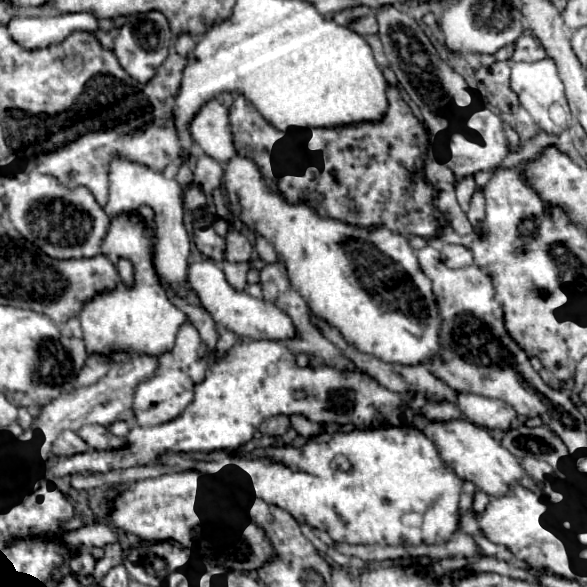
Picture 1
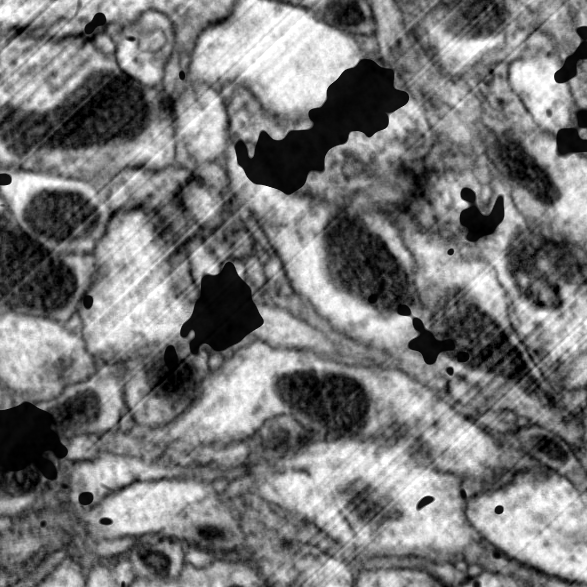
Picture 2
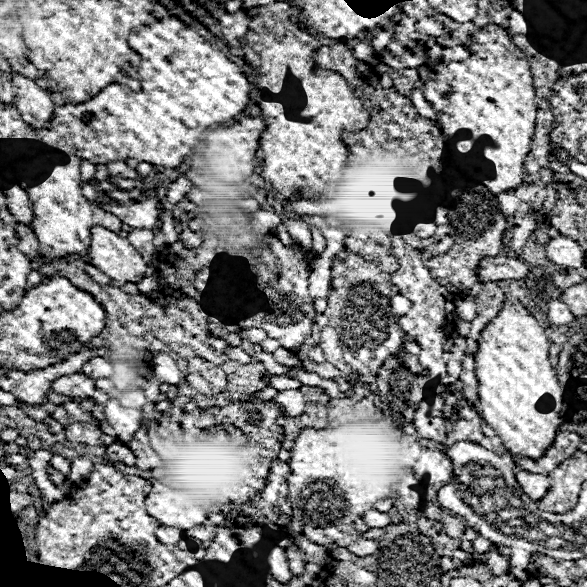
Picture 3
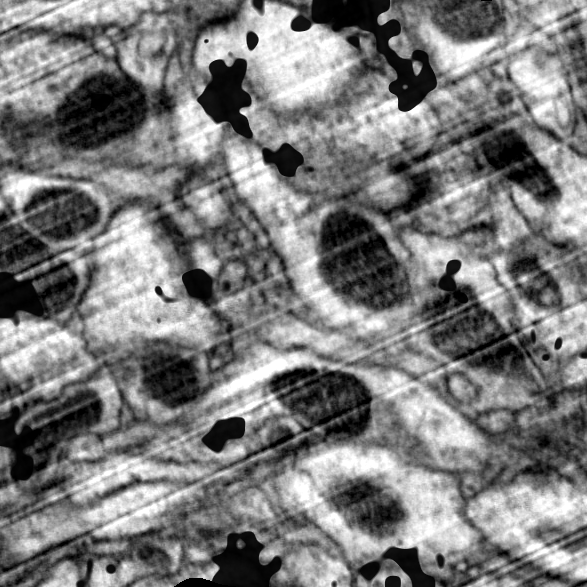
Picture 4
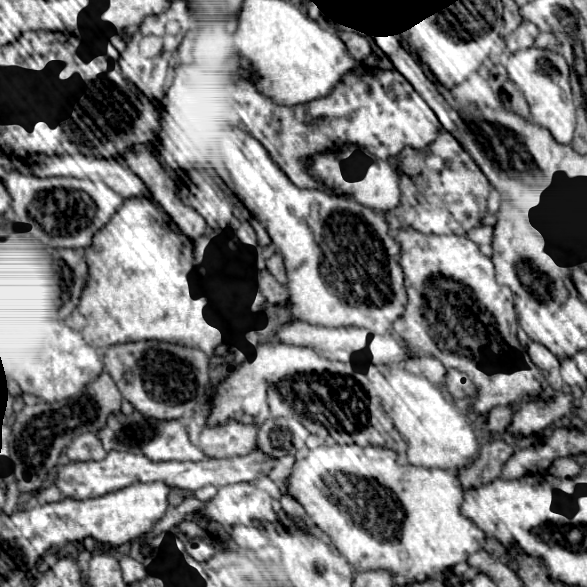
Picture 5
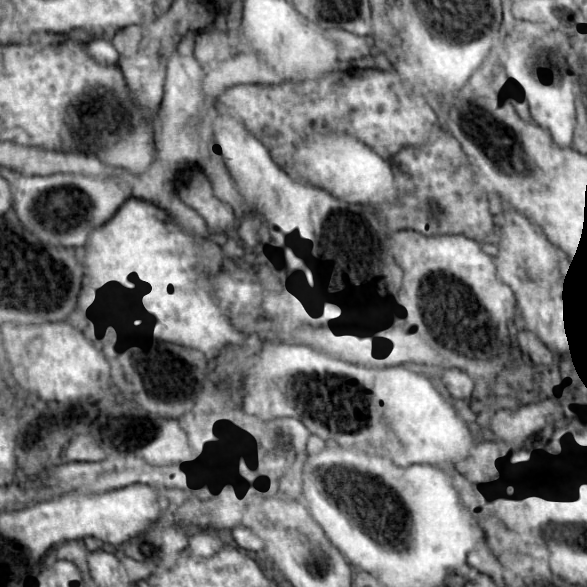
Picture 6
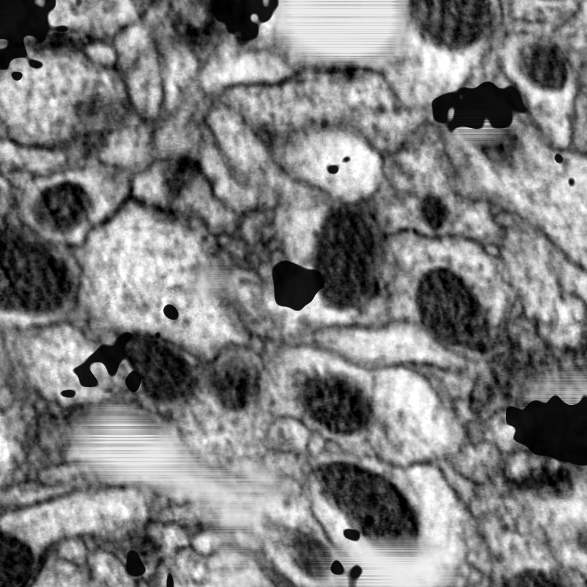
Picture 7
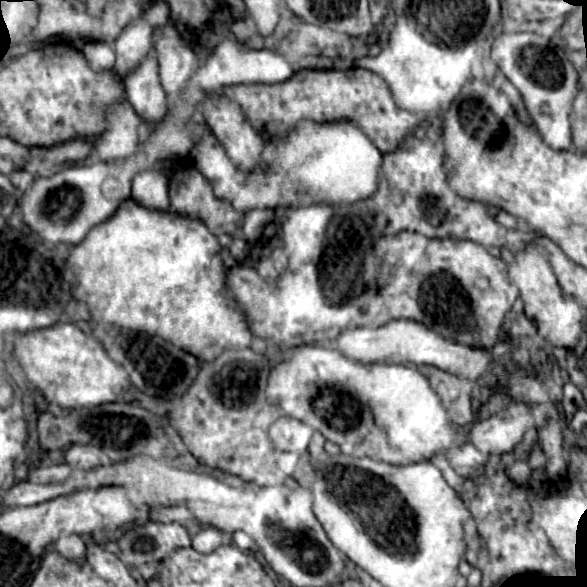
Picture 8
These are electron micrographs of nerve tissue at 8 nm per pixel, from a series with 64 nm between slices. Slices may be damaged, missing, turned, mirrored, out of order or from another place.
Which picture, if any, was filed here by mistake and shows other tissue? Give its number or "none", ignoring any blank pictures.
3

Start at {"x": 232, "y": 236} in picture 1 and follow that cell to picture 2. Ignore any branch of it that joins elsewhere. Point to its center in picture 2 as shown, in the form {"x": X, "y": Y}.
{"x": 245, "y": 245}

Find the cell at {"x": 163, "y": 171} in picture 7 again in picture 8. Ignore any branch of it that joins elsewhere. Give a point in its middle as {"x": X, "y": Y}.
{"x": 149, "y": 189}

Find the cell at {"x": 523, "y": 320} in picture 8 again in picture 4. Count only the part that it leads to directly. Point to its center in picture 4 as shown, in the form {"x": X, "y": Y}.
{"x": 548, "y": 366}

